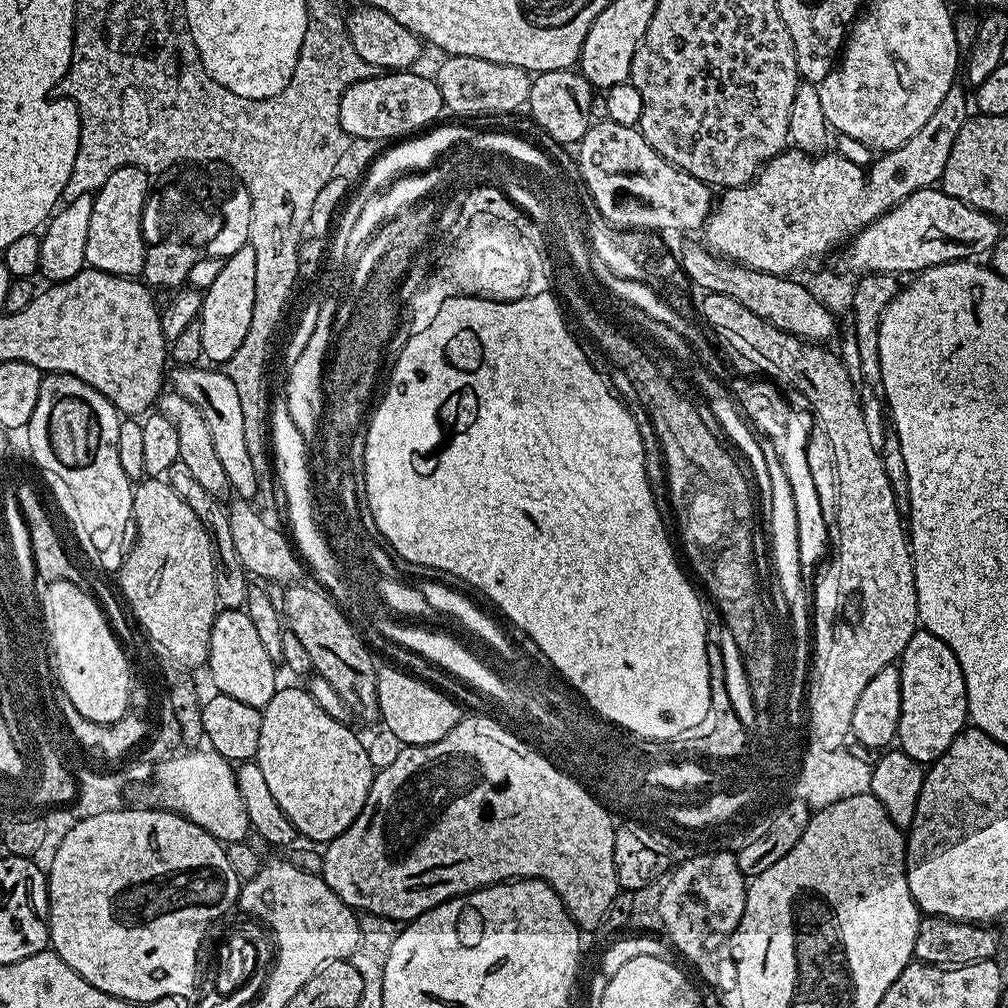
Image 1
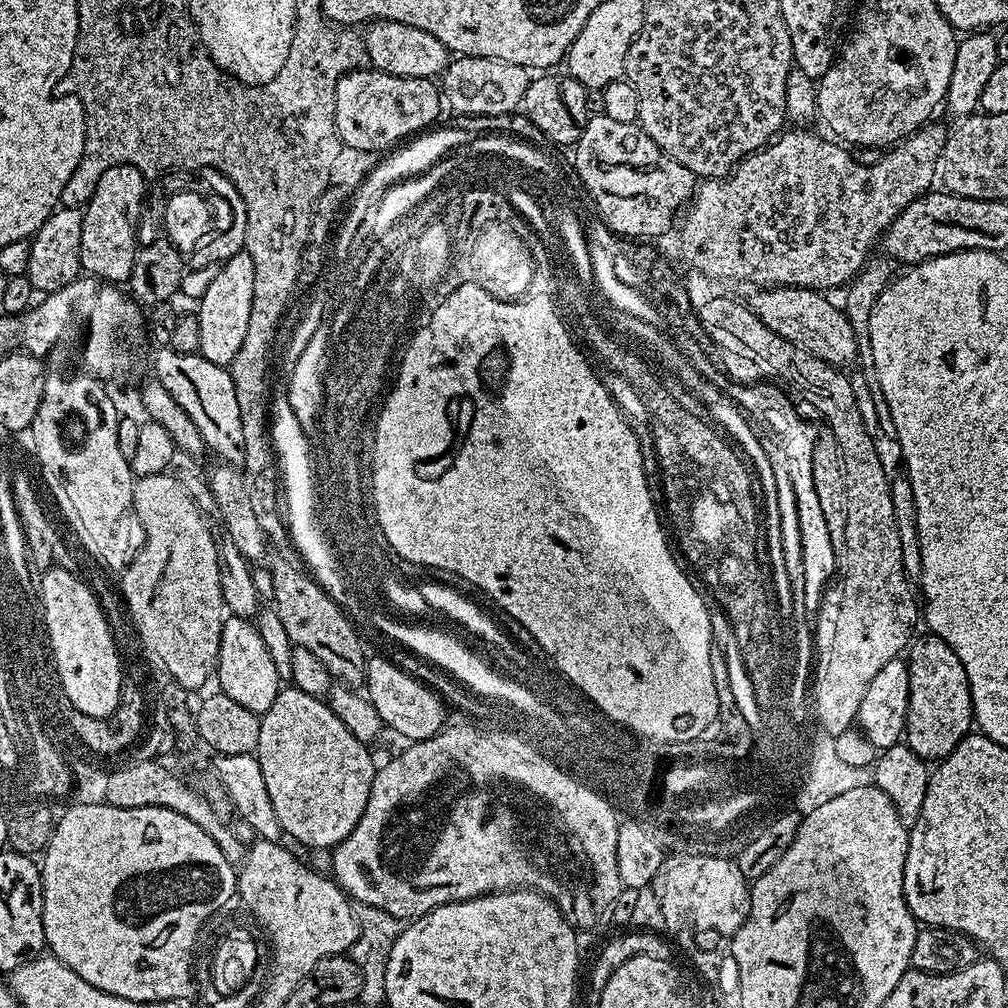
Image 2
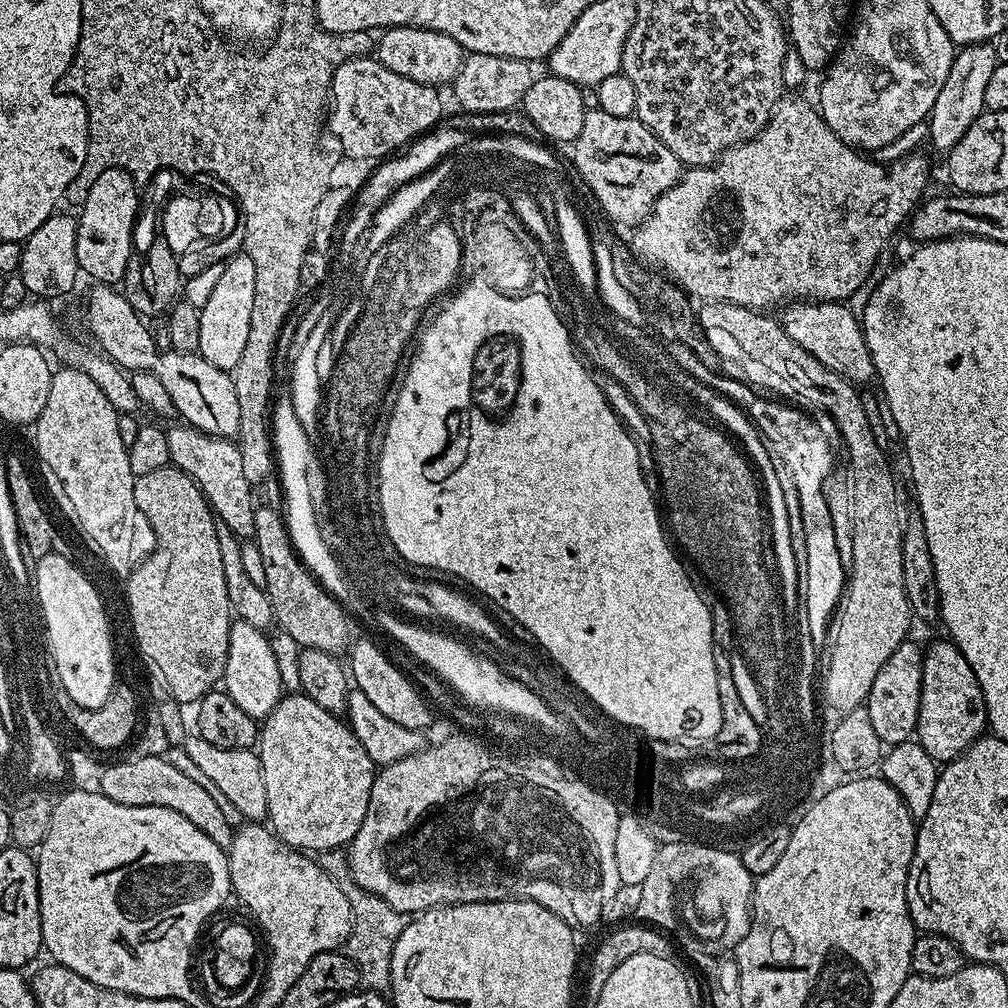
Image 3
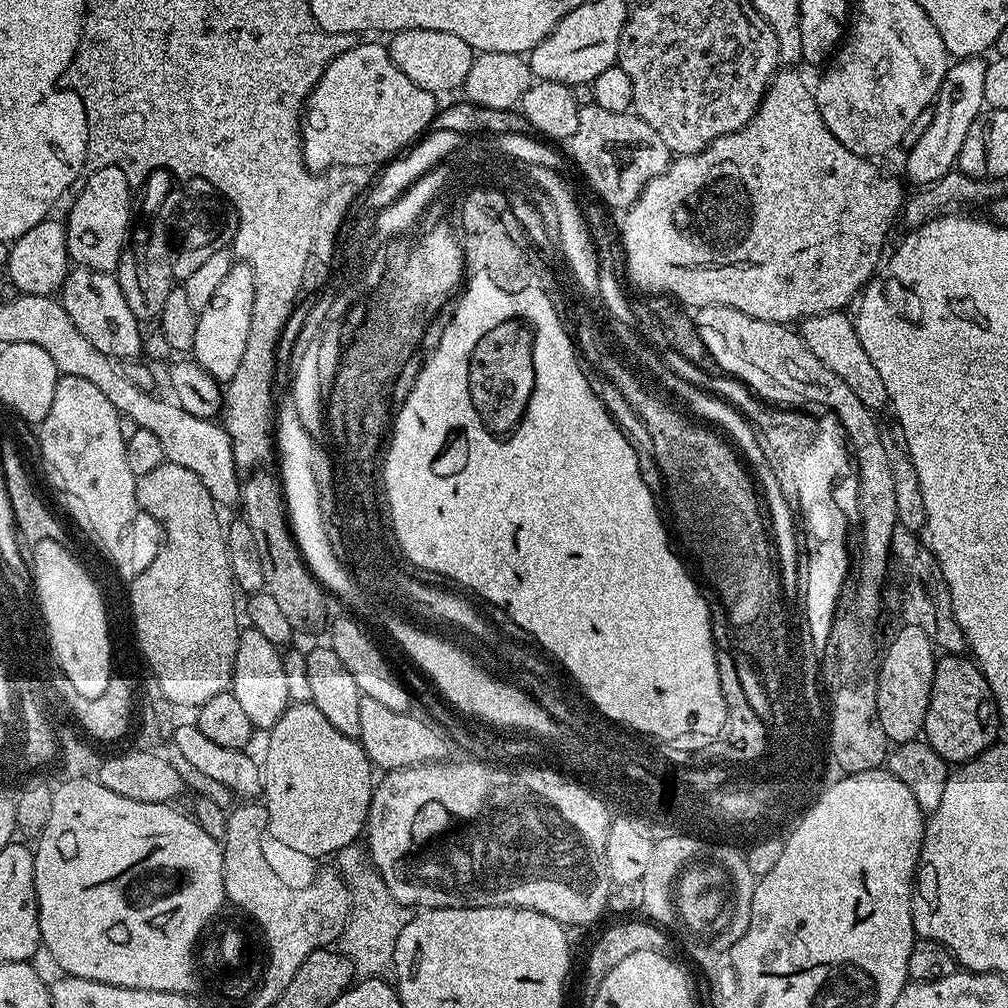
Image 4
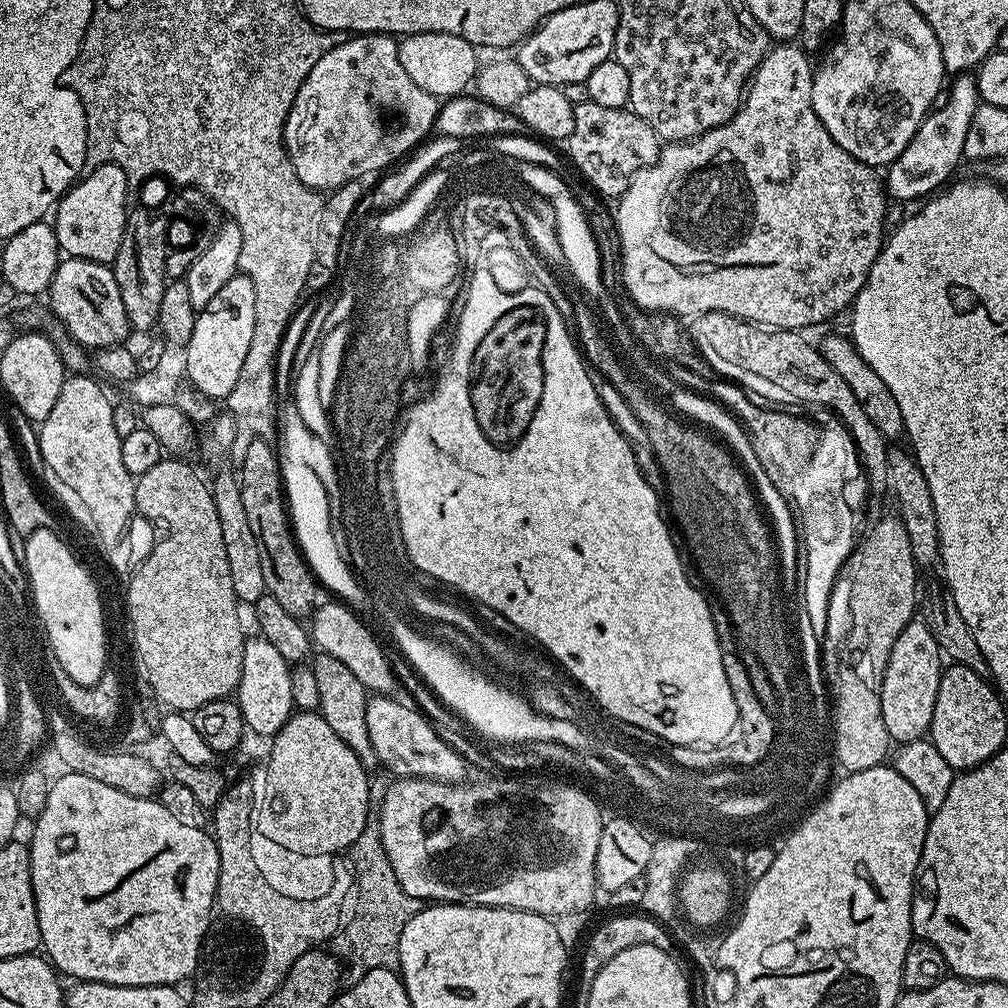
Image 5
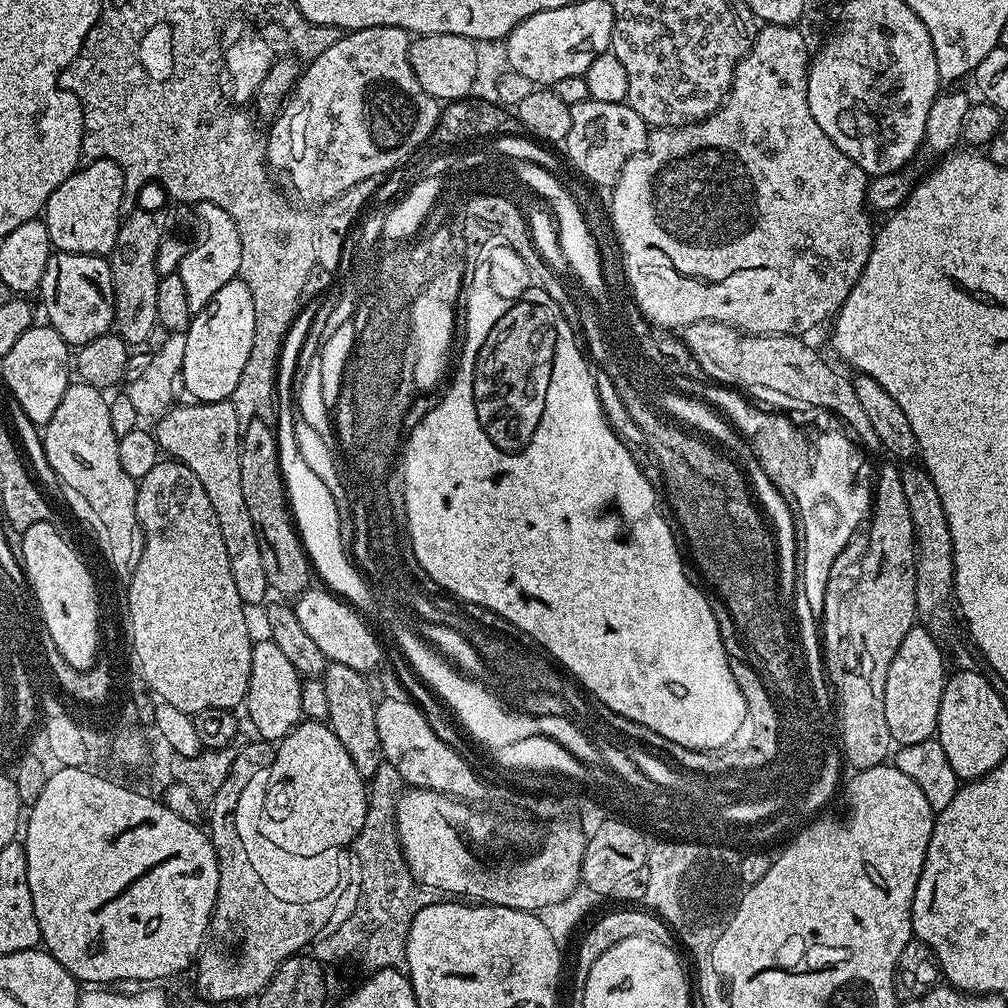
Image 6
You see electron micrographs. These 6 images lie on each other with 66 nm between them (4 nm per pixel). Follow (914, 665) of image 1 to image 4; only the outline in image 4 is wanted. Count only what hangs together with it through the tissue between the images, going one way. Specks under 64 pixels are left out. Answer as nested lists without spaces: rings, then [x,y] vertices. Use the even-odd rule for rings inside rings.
[[[944,654],[936,661],[930,706],[924,719],[923,739],[948,761],[959,766],[965,760],[973,760],[993,744],[1001,735],[1000,716],[996,713],[996,700],[980,669],[967,655]]]

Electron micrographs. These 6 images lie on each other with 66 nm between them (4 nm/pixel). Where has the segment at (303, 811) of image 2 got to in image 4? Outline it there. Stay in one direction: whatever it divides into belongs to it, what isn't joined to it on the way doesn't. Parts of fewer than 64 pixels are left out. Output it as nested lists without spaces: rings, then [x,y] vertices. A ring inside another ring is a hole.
[[[310,702],[307,704],[289,703],[283,714],[278,718],[278,722],[274,722],[274,726],[267,729],[266,736],[268,736],[268,749],[264,752],[264,758],[262,757],[262,803],[264,809],[268,812],[270,834],[274,834],[274,838],[278,838],[278,842],[282,842],[282,846],[290,846],[290,850],[298,850],[298,854],[306,854],[317,858],[331,857],[346,845],[357,843],[358,837],[365,831],[368,807],[371,804],[371,796],[374,789],[374,779],[372,780],[374,765],[367,754],[364,753],[364,748],[361,746],[359,739],[343,736],[341,732],[334,730],[334,726],[330,726],[330,722],[326,722],[326,717],[322,715],[322,710],[318,710]]]

